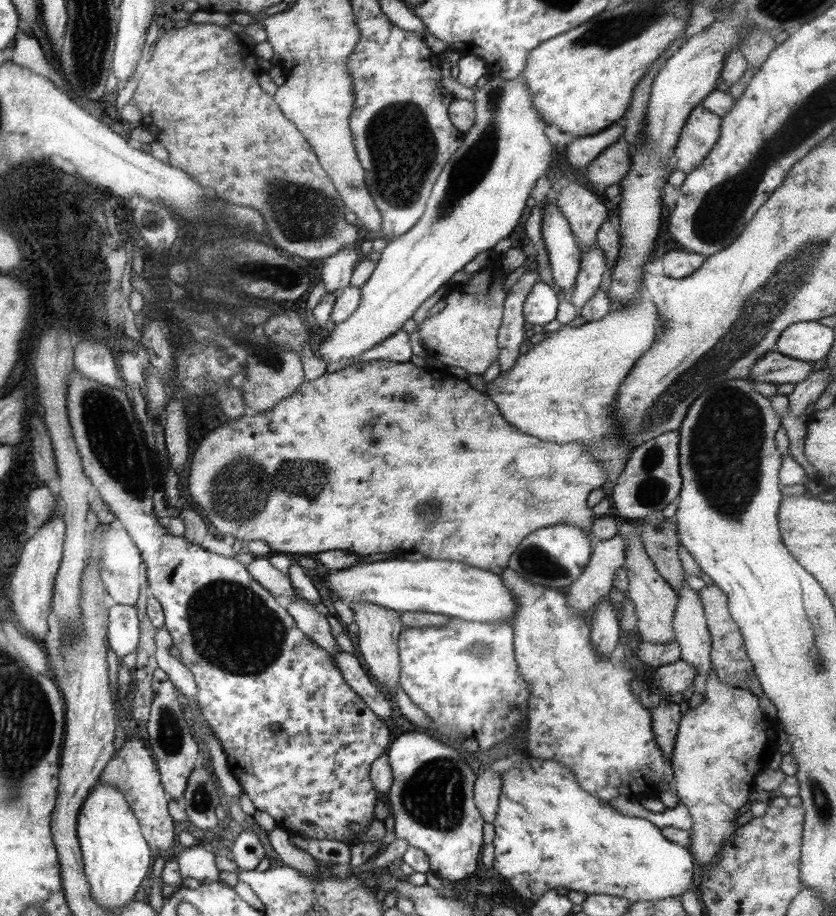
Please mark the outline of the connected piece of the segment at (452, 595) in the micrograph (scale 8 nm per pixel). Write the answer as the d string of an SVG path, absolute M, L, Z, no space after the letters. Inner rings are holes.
M403 558L381 562L373 562L369 559L362 564L354 564L350 568L330 570L330 574L324 578L324 584L330 593L349 606L350 602L363 600L363 602L384 606L384 609L394 610L398 614L420 612L460 618L468 622L506 622L508 624L514 618L514 612L518 608L514 595L506 589L500 576L462 562L440 559L424 559L418 562L408 562Z

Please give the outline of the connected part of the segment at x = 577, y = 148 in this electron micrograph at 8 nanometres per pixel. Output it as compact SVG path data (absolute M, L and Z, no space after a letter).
M614 123L610 128L598 134L576 137L566 144L566 160L572 168L587 167L603 150L619 141L623 132L620 123Z

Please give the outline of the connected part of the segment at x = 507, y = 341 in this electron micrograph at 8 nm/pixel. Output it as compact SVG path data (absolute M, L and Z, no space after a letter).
M537 269L536 272L525 272L507 292L503 310L503 323L497 336L500 373L509 371L509 368L520 356L520 347L523 340L527 338L524 331L523 302L526 300L526 295L530 292L530 289L539 280Z

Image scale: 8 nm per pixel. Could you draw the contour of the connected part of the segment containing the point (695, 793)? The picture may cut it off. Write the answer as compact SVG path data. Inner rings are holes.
M711 664L703 703L692 710L689 709L681 717L673 754L672 766L675 780L672 787L676 788L680 800L694 819L690 831L690 844L696 854L694 859L697 860L702 871L706 865L717 859L722 843L736 832L738 810L748 802L750 792L755 792L755 776L762 769L768 768L772 756L777 751L778 731L771 718L760 709L758 699L748 690L736 689L720 683Z

